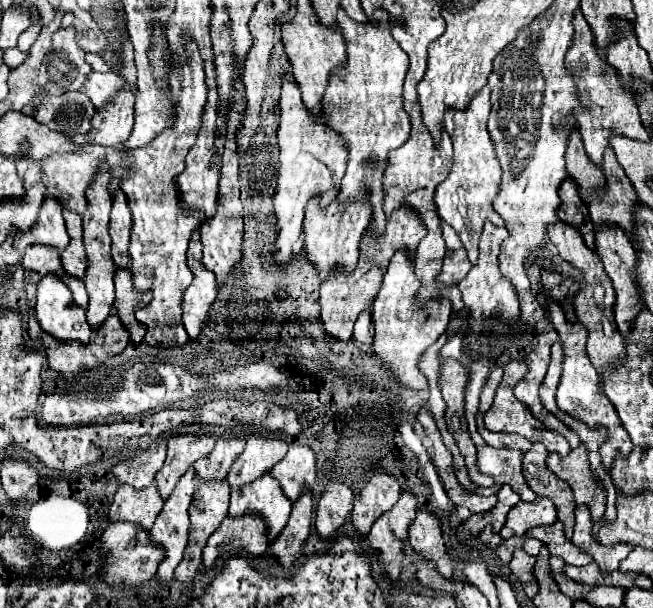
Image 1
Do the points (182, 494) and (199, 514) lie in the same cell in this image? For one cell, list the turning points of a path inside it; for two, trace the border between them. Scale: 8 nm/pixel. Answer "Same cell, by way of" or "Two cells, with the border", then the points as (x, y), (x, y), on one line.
Two cells, with the border (173, 577), (178, 564), (183, 560), (184, 550), (188, 545), (188, 530), (190, 527), (188, 508), (192, 503), (193, 493), (200, 482)

